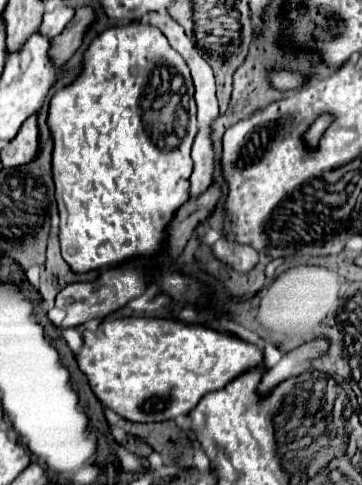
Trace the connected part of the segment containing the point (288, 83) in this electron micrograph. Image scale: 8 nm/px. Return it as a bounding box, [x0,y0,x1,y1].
[272,73,302,89]

